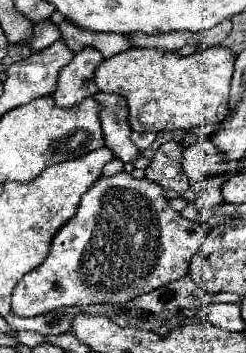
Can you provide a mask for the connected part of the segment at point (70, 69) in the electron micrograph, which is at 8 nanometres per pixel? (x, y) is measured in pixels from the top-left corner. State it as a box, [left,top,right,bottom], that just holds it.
[52,46,104,108]

